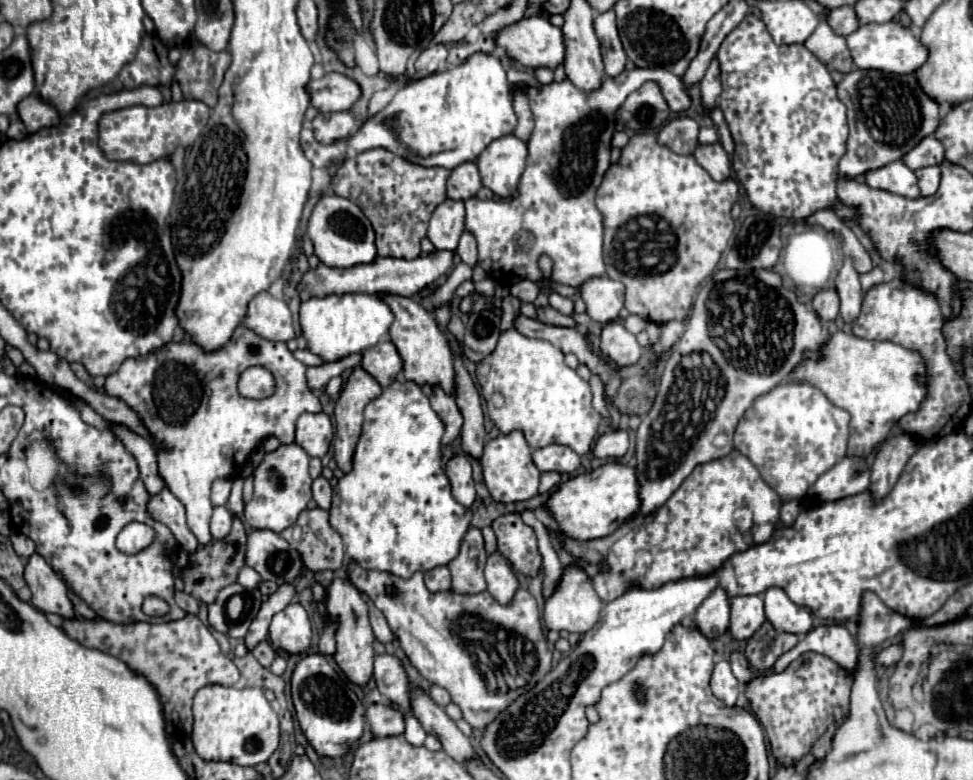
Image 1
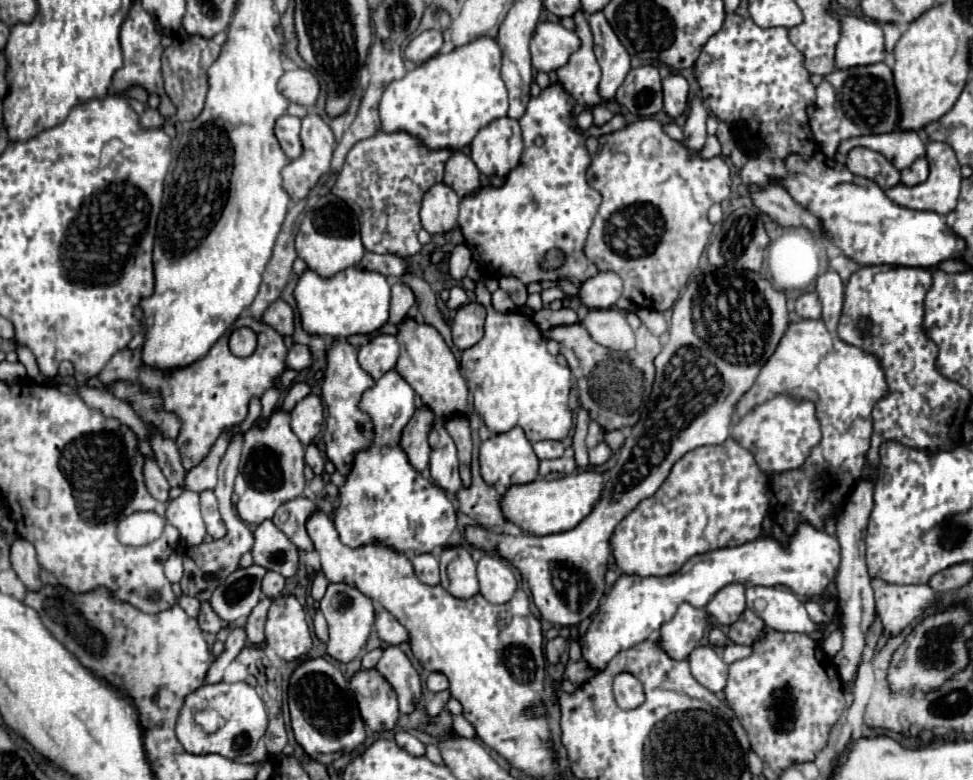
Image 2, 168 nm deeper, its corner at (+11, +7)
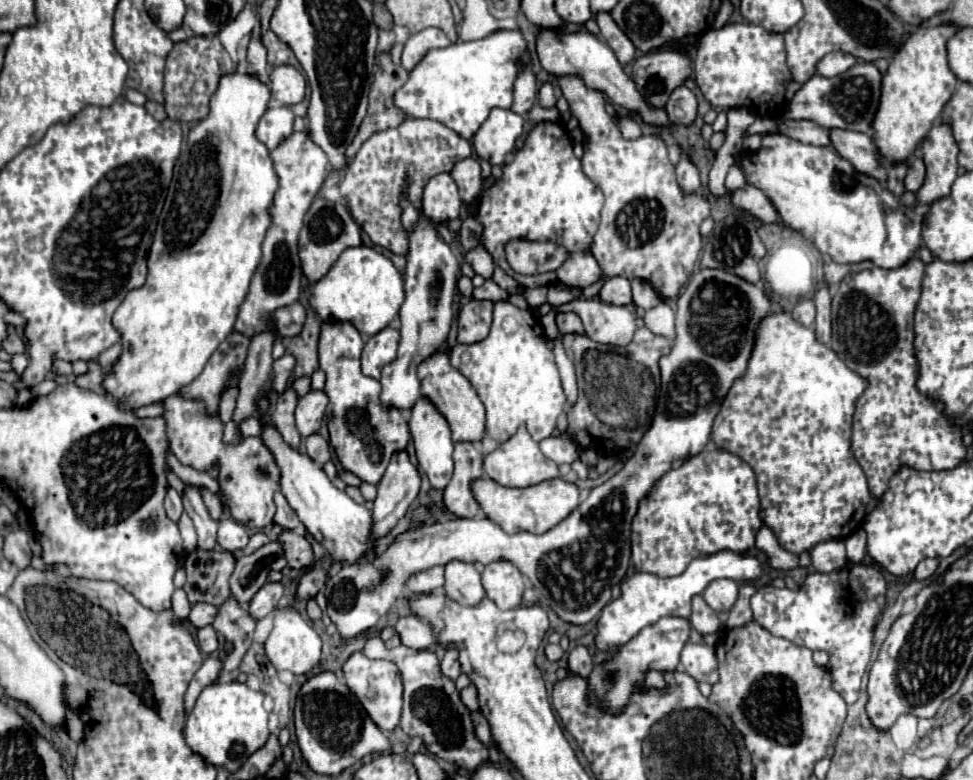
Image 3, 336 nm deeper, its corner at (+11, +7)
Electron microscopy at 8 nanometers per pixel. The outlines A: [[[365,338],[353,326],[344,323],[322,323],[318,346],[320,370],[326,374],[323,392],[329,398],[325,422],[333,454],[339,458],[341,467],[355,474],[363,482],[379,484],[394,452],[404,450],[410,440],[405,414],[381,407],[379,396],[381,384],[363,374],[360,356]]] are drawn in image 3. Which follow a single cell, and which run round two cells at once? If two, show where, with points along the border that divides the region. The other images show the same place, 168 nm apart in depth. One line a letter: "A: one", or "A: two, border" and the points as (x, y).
A: one

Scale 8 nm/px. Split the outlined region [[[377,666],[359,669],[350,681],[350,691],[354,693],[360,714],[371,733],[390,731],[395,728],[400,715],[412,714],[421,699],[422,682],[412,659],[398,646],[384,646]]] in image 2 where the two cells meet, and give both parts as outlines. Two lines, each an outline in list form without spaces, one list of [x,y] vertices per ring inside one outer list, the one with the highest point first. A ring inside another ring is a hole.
[[[384,646],[376,670],[394,688],[400,715],[412,714],[421,699],[422,682],[412,659],[398,646]]]
[[[376,667],[359,669],[348,683],[366,729],[371,733],[393,730],[400,718],[397,695]]]

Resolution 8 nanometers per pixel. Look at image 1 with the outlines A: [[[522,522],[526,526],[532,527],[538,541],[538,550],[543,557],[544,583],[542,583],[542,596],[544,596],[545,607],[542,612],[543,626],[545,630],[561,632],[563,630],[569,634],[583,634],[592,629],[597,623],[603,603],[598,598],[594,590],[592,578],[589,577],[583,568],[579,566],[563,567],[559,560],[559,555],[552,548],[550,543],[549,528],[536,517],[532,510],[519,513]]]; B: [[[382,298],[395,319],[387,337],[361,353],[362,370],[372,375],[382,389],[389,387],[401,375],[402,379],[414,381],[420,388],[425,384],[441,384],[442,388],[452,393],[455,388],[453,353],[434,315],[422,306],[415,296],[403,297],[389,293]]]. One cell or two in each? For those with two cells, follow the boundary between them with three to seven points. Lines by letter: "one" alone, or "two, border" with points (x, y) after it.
A: two, border (566, 567), (557, 589), (545, 600)
B: two, border (387, 336), (401, 358), (401, 375)

